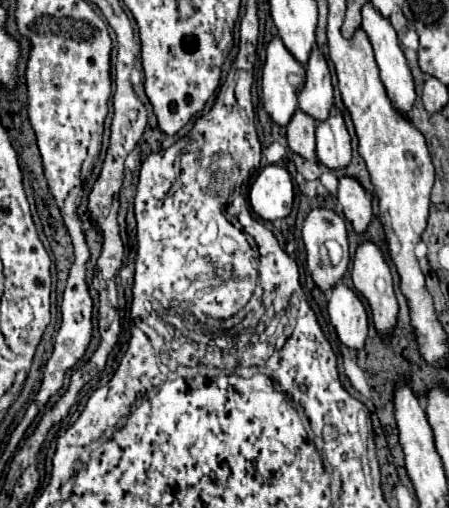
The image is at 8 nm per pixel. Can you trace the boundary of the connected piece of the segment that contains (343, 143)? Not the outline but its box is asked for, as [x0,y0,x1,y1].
[317,113,351,171]

